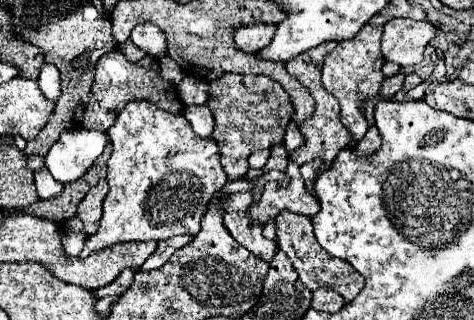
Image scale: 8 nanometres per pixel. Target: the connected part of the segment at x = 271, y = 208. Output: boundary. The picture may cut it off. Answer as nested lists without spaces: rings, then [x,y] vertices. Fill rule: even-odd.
[[[289,160],[288,165],[291,172],[291,183],[287,189],[265,189],[263,199],[257,205],[251,205],[249,215],[261,221],[265,225],[269,219],[275,219],[279,211],[287,209],[299,215],[313,217],[319,211],[317,199],[305,189],[303,177],[301,177],[300,166]]]

